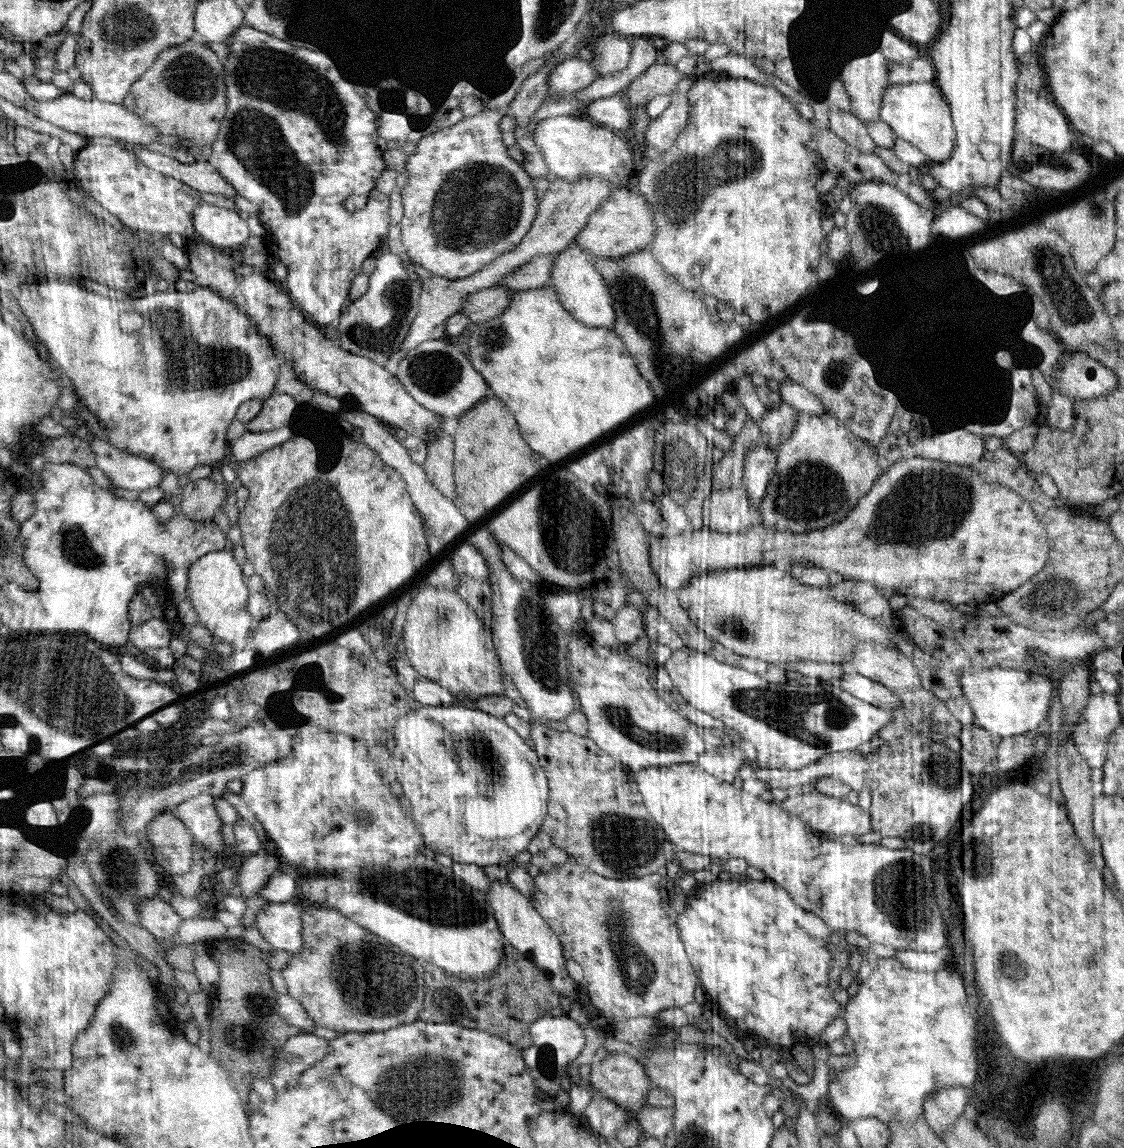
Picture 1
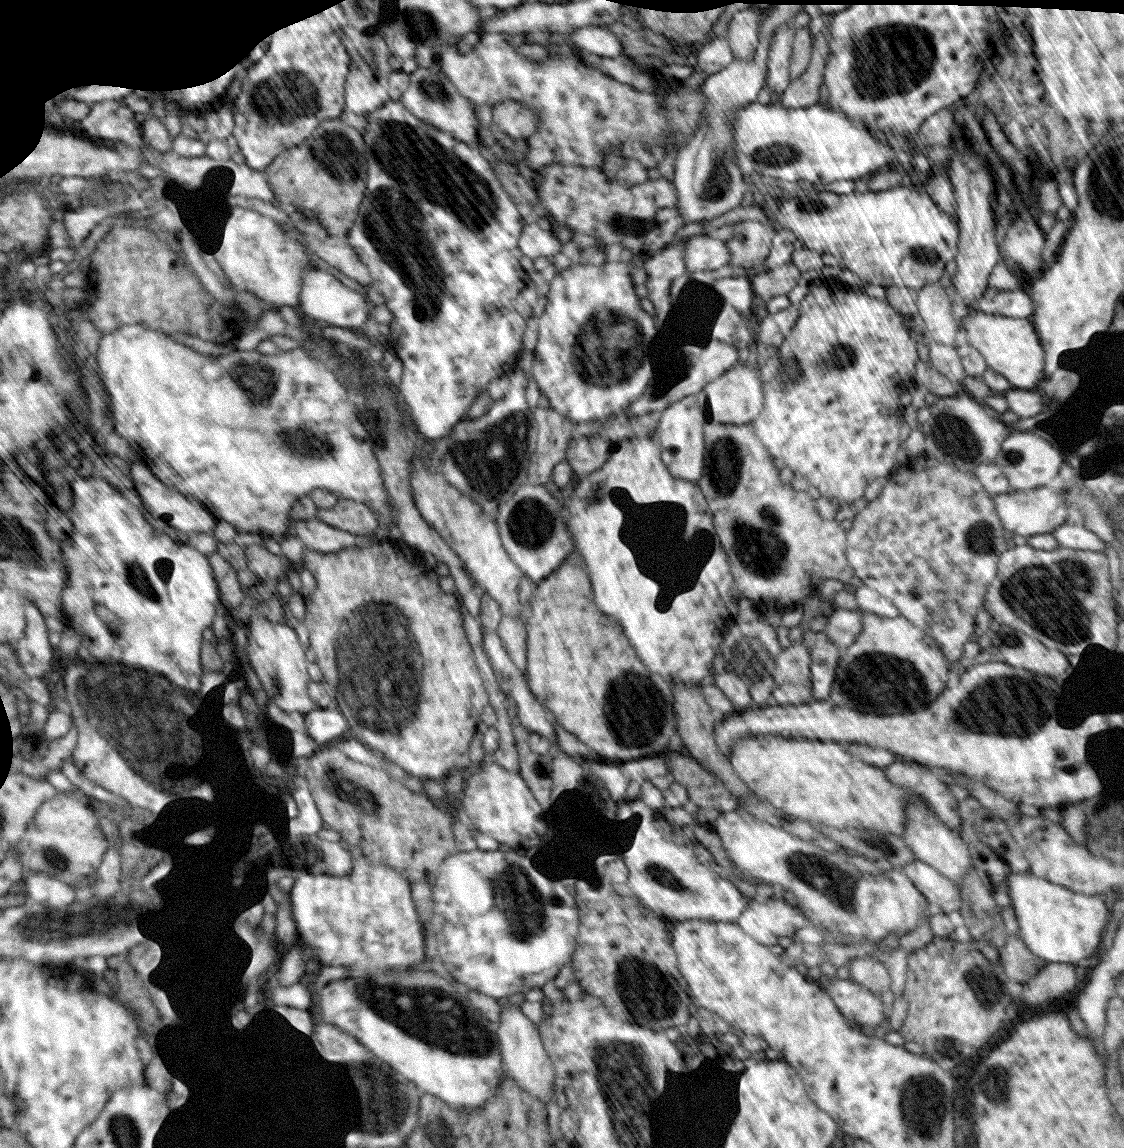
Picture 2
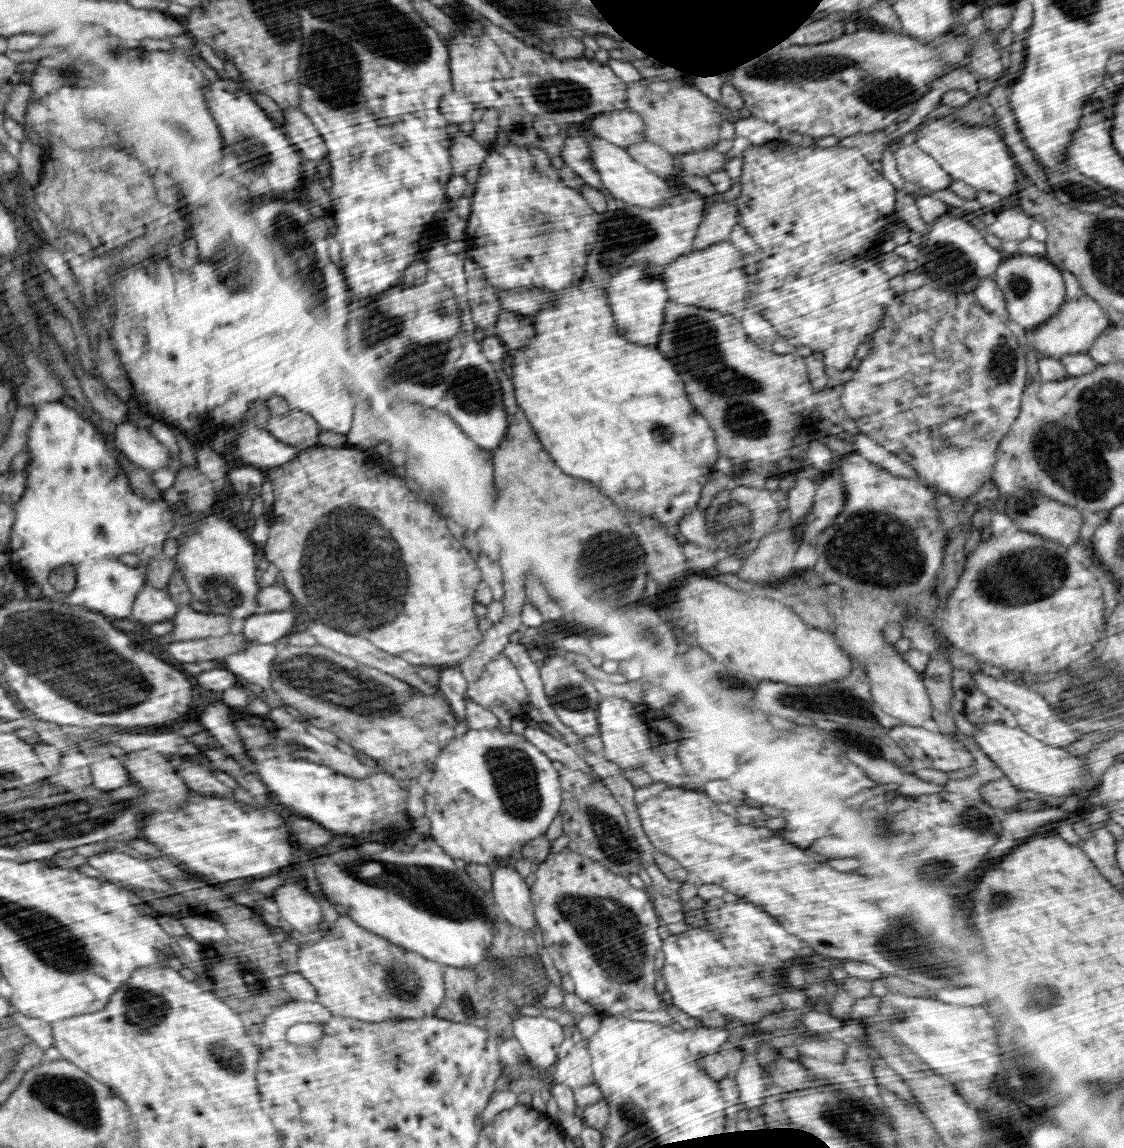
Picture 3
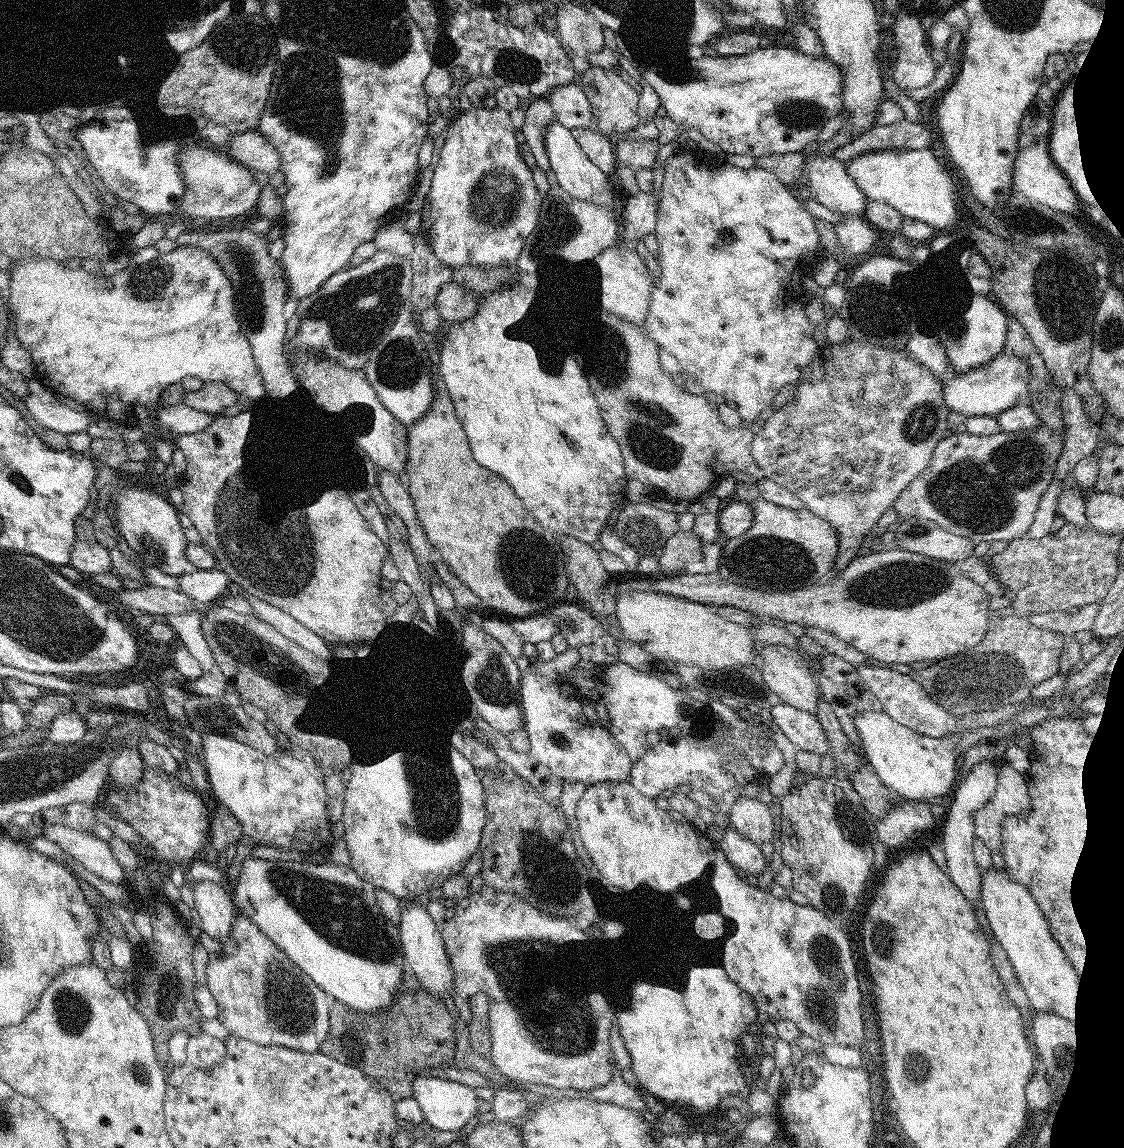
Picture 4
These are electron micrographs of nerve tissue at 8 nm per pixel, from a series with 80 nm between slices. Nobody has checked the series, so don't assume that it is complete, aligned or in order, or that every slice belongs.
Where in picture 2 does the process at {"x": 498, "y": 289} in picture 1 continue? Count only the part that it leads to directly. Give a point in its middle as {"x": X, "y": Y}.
{"x": 584, "y": 455}

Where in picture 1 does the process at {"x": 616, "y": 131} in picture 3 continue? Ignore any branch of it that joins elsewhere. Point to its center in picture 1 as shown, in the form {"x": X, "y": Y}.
{"x": 571, "y": 75}

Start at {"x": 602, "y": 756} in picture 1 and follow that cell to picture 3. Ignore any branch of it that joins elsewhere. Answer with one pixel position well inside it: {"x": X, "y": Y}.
{"x": 598, "y": 827}

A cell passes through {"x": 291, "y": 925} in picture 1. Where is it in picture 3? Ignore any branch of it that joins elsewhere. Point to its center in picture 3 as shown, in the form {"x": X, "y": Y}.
{"x": 301, "y": 911}

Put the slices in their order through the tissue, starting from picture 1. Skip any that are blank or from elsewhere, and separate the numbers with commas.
1, 2, 4, 3

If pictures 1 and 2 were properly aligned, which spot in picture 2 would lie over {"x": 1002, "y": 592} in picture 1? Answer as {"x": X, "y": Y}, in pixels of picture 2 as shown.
{"x": 1074, "y": 806}

